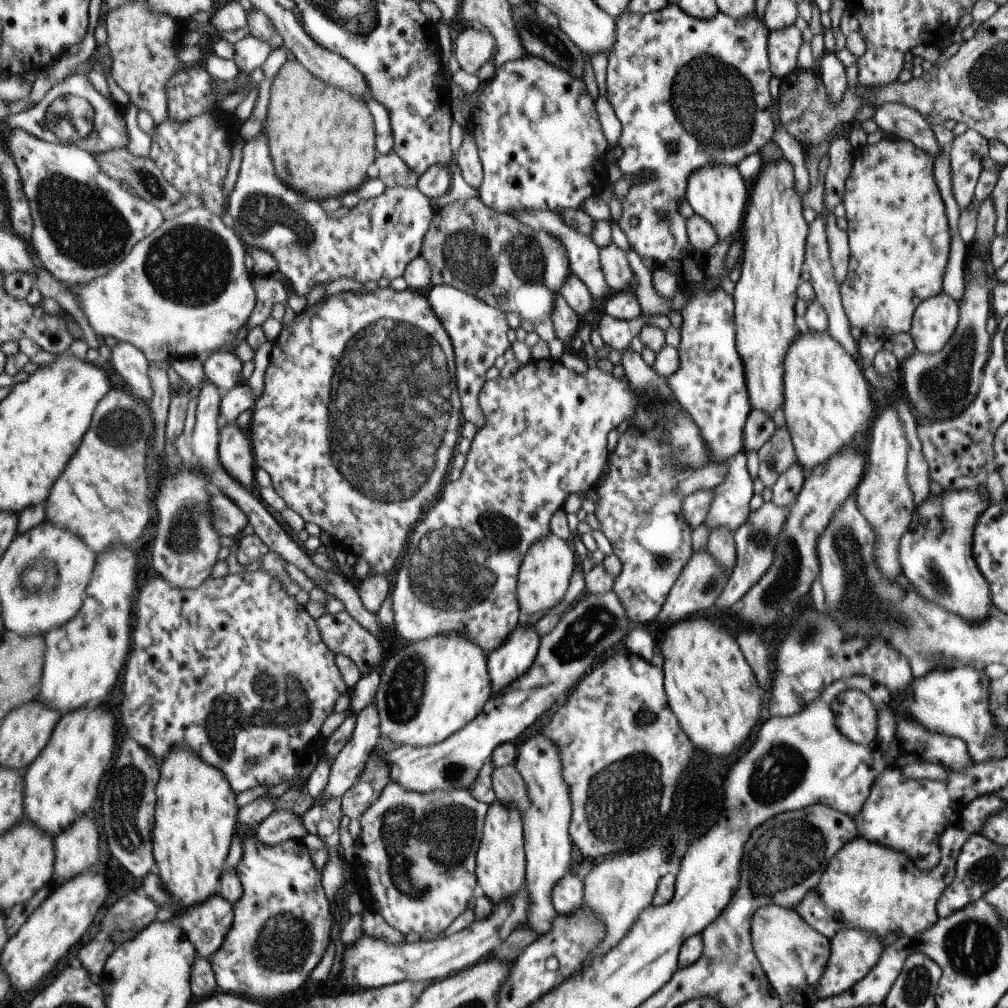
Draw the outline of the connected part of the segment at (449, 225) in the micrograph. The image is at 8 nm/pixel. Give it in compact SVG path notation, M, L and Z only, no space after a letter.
M478 197L451 202L435 210L434 221L424 242L422 256L432 270L432 286L455 286L463 293L471 294L500 311L515 313L521 320L529 322L539 339L548 343L554 338L551 312L555 294L569 276L569 264L565 248L557 238L543 231L523 226L510 214L491 210Z

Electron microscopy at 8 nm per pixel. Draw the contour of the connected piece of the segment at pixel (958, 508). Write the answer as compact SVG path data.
M944 490L941 496L930 494L911 514L910 525L899 542L897 558L901 573L915 586L915 592L939 608L959 614L965 622L979 624L991 608L988 585L979 574L971 556L971 538L979 514L990 506L987 492L979 490Z

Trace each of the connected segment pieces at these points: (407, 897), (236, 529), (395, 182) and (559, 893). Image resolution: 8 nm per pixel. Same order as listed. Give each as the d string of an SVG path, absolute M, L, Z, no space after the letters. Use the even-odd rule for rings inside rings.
M391 782L381 798L377 802L371 805L370 810L365 812L365 816L361 818L360 824L362 826L362 832L359 838L356 840L359 848L357 857L359 858L359 868L361 872L357 872L357 878L359 879L359 885L365 886L361 888L361 896L371 902L367 904L369 908L372 908L373 912L379 914L389 926L393 929L399 931L403 936L409 935L409 932L415 932L419 936L423 937L434 937L439 934L439 932L445 932L471 904L471 894L474 894L473 888L475 888L475 848L479 843L479 838L481 837L481 826L483 825L483 816L486 816L488 806L478 802L470 794L470 791L463 790L451 790L449 792L445 791L435 791L433 793L423 794L421 792L413 792L411 790L405 790L399 782Z
M223 492L211 495L211 512L213 512L213 526L218 530L219 536L239 539L240 533L249 524L247 514Z
M394 151L391 154L380 154L375 164L379 171L379 178L385 182L386 187L411 188L418 186L420 176L412 172Z
M567 873L551 890L551 905L556 914L571 914L582 905L582 882Z

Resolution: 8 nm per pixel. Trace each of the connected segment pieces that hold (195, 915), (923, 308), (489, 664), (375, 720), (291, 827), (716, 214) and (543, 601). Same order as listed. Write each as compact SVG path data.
M217 894L207 898L205 904L179 912L176 921L195 944L198 957L209 959L222 949L234 927L234 906Z
M941 294L921 302L915 310L909 335L919 354L935 354L950 340L958 324L958 304L954 296Z
M519 626L512 633L512 636L497 650L492 653L486 653L486 672L491 682L490 696L503 696L502 691L522 677L533 665L533 658L538 652L538 636L535 634L532 626Z
M373 702L358 714L354 736L334 761L329 784L323 796L315 798L313 802L315 806L329 798L343 798L357 783L367 766L369 756L376 750L378 742L383 737L379 726L381 726L379 708Z
M289 810L273 812L256 829L256 838L263 846L277 846L287 841L303 839L310 834L300 816Z
M705 166L687 178L685 200L693 213L703 218L706 224L712 228L720 242L725 238L733 240L738 237L747 208L748 192L748 182L741 178L736 166Z
M552 533L539 538L529 546L517 574L517 602L525 619L536 612L544 614L544 611L550 610L565 596L569 579L575 568L575 558L571 549L568 542Z

